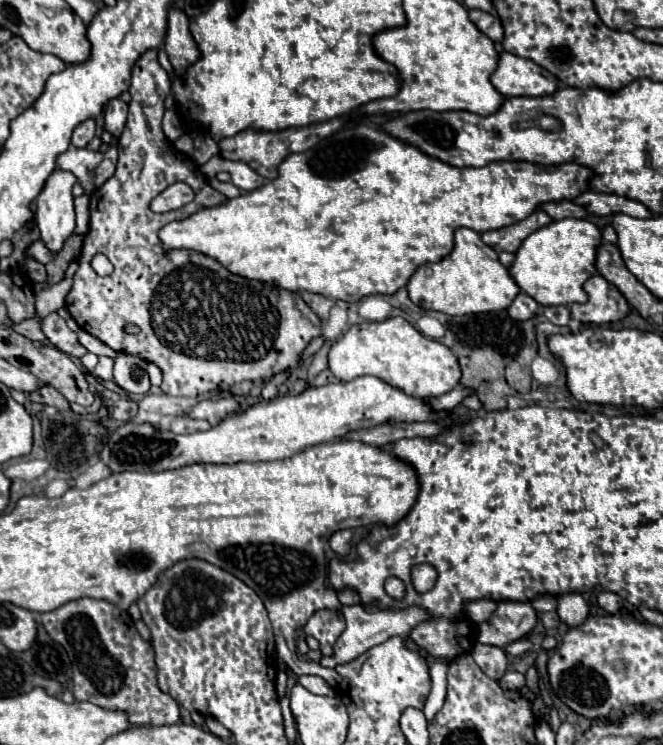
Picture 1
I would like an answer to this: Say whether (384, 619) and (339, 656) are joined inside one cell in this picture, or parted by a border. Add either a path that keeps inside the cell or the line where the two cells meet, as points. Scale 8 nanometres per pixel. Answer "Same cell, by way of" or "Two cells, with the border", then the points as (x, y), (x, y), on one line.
Same cell, by way of (359, 633), (351, 633), (347, 651)

